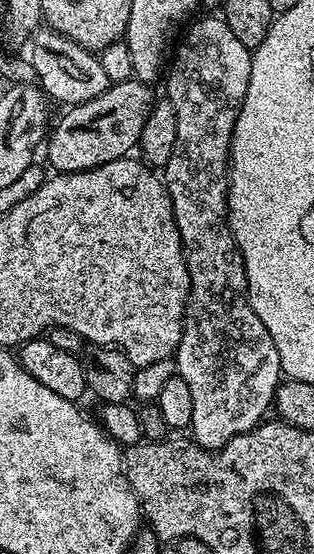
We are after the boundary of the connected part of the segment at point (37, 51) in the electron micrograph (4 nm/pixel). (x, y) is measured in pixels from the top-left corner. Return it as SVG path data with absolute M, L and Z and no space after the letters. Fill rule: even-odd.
M43 26L30 37L28 44L31 47L28 59L35 68L37 87L51 101L59 100L62 106L88 102L88 98L96 98L110 87L110 79L108 74L104 74L101 59L90 49L72 42L59 32Z

